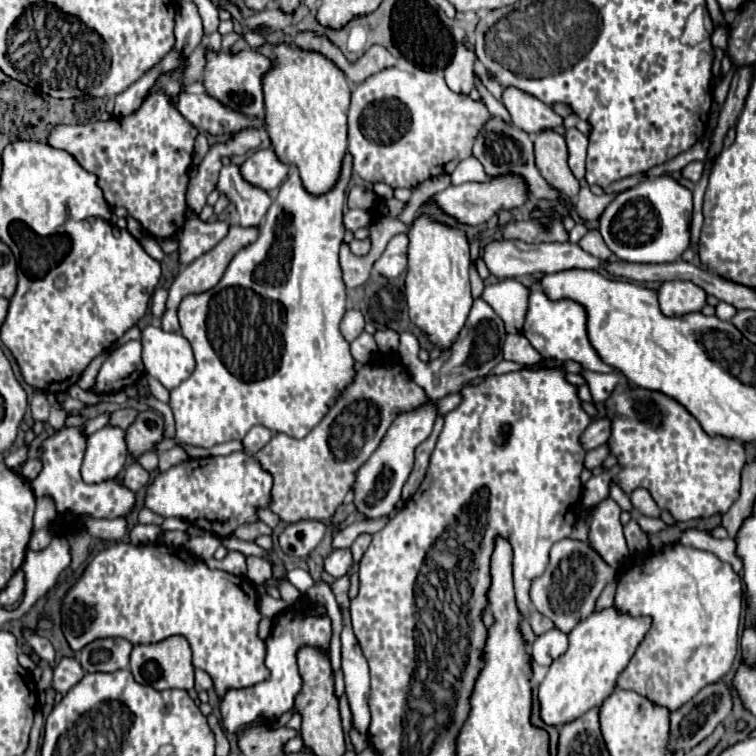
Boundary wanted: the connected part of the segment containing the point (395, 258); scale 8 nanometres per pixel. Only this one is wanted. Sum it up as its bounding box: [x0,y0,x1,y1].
[374,234,408,278]

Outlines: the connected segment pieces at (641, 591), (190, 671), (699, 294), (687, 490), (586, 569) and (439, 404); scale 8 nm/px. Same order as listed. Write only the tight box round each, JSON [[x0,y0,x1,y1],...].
[[614,542,742,712],[130,636,194,690],[658,280,706,318],[606,382,748,522],[530,540,616,634],[434,392,462,416]]

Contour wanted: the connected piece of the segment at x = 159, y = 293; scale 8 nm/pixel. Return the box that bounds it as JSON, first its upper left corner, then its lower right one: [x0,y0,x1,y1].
[152,288,168,318]

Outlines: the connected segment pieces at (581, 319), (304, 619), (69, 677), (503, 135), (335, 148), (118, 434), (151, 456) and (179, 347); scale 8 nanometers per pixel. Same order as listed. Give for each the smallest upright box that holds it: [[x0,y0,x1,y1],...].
[[522,290,612,372],[220,610,332,734],[52,658,84,694],[472,116,558,200],[264,44,350,196],[82,428,126,484],[136,450,158,472],[142,326,196,390]]

